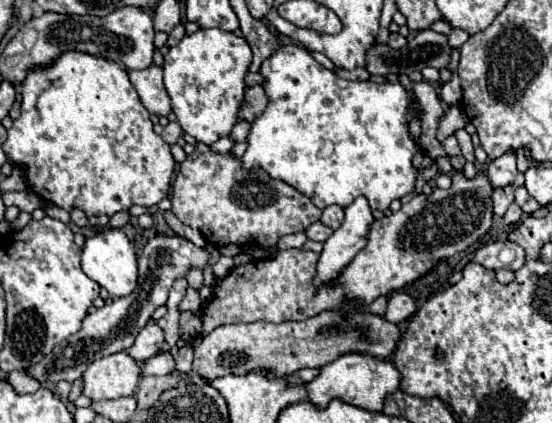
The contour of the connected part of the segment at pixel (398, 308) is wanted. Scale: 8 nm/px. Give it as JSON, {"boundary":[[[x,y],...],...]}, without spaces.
{"boundary":[[[398,291],[398,293],[392,293],[392,295],[390,295],[388,311],[386,311],[384,317],[386,317],[388,321],[392,321],[392,323],[400,323],[400,321],[406,321],[408,317],[412,317],[414,311],[416,311],[414,301],[412,301],[406,293]]]}

